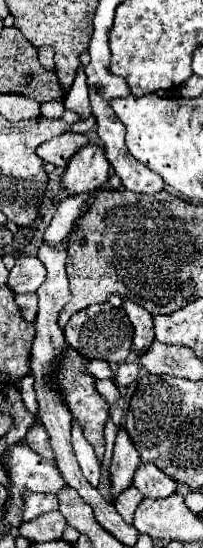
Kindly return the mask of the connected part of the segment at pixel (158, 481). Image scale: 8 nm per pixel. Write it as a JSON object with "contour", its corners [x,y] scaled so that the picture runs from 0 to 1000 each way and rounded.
{"contour":[[[690,847],[650,887],[680,891],[709,909],[828,909],[867,898],[877,883],[759,847]]]}

